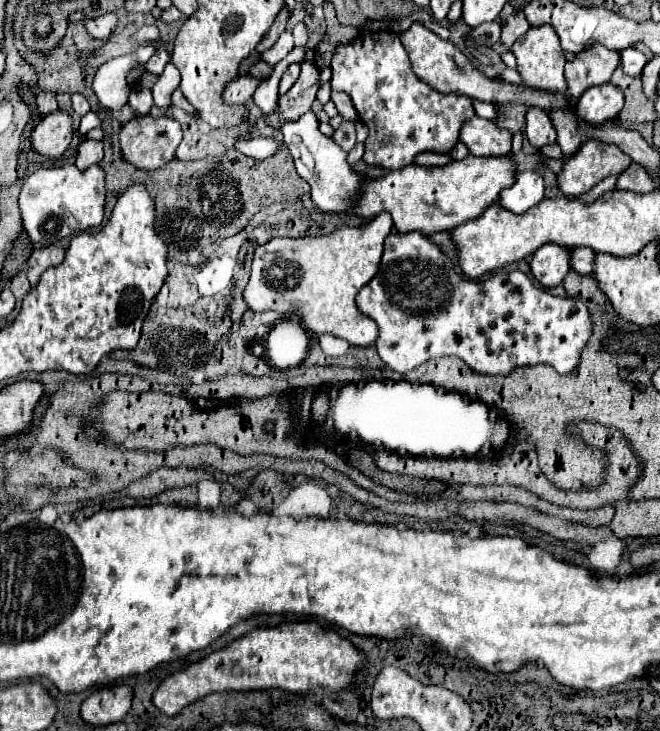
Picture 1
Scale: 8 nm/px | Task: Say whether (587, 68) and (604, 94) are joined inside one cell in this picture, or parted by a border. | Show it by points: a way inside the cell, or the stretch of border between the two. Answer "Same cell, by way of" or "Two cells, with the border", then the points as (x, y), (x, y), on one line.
Two cells, with the border (574, 101), (579, 100), (587, 89), (610, 82)

